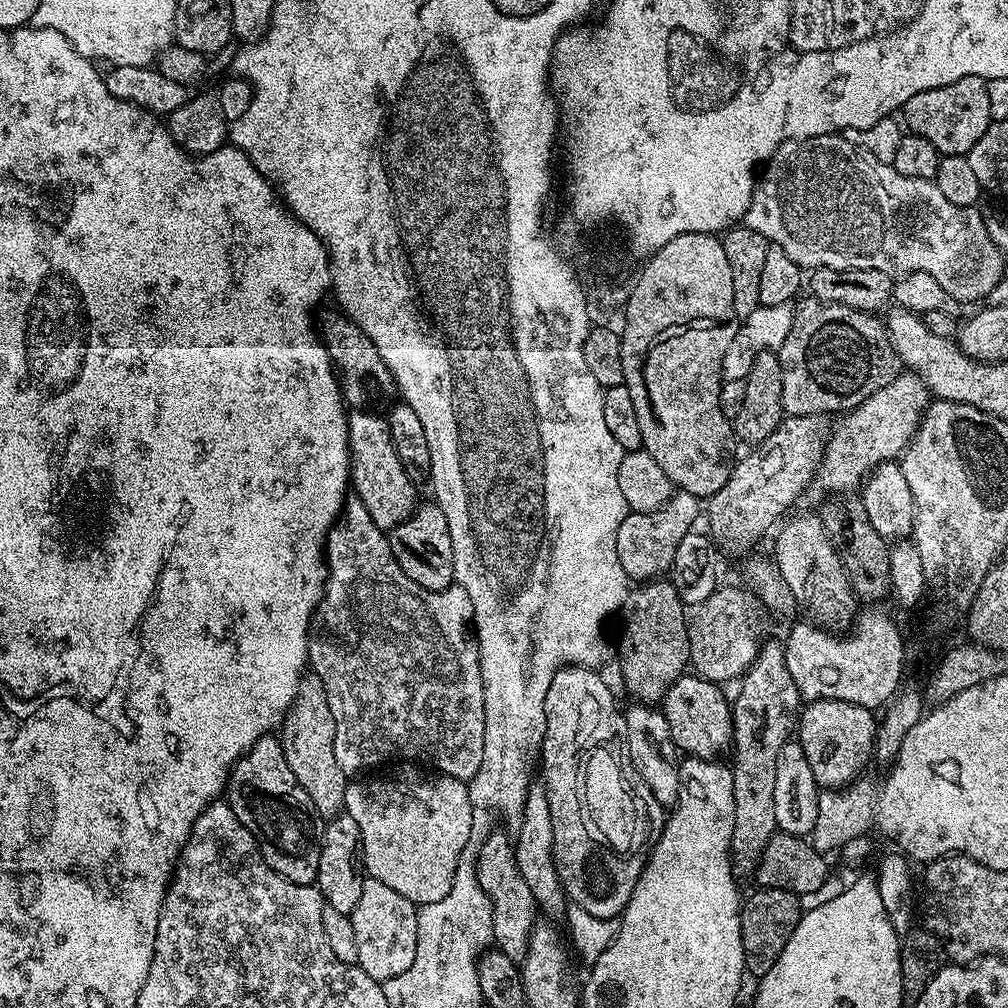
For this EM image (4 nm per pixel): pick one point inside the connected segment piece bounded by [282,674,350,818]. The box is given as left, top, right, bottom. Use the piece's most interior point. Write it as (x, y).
(308, 727)

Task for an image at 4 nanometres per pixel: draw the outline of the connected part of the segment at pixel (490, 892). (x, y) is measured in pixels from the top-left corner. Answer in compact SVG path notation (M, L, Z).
M492 830L484 837L484 843L476 857L476 877L480 889L492 899L492 938L495 947L506 958L523 961L532 928L538 923L538 909L534 902L534 894L530 894L530 886L526 886L526 878L518 874L516 850L513 841L504 832Z

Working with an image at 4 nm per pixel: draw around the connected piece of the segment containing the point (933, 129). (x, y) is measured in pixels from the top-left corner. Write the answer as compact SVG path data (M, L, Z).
M967 76L946 86L922 90L922 94L914 94L914 98L905 102L902 120L911 135L926 138L926 142L935 146L941 156L967 156L974 142L986 134L988 125L993 121L988 81Z

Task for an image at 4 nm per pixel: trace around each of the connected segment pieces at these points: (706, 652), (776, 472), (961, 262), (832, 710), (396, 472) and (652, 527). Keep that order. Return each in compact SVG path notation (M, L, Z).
M720 586L717 587L716 591L707 593L699 601L698 607L700 609L693 616L691 613L688 620L688 659L691 667L705 680L711 680L712 683L718 685L723 685L724 680L733 679L732 681L735 681L743 676L758 651L758 640L752 637L752 608L748 605L750 596L743 587L740 588Z
M785 416L774 430L774 434L770 434L770 438L766 438L751 450L745 451L748 453L741 460L739 457L733 463L732 473L726 486L722 486L718 494L707 497L706 500L706 520L708 516L708 524L712 527L710 536L717 549L721 548L732 556L743 557L748 554L743 554L743 552L750 551L763 538L764 531L772 523L775 525L785 515L783 512L799 498L804 487L811 480L813 483L817 479L822 449L830 434L827 427L824 429L824 422L826 422L824 416Z
M833 134L782 142L776 153L772 155L771 160L763 165L762 171L759 173L756 189L752 192L752 201L746 210L743 223L749 228L758 230L758 234L766 237L769 244L782 246L782 250L786 250L786 254L790 254L792 261L799 264L801 269L804 270L813 268L833 268L834 270L873 268L889 274L921 272L922 274L930 274L938 281L942 290L946 290L946 294L950 294L953 301L980 300L983 296L990 295L999 286L1000 279L1004 276L1006 257L1000 253L998 246L994 246L994 242L988 233L988 220L986 216L979 212L979 207L963 208L954 202L950 202L950 198L945 198L942 195L942 190L938 190L935 182L922 178L906 178L902 174L898 174L898 170L892 164L878 162L878 158L874 158L874 154L870 154L865 148L861 148L859 143L852 141L851 144L846 137L847 135L844 134Z
M813 700L803 705L798 716L798 739L821 789L835 790L847 785L857 775L855 772L873 759L878 720L872 716L873 709L845 700Z
M352 410L348 417L348 445L352 455L351 487L355 499L370 510L374 526L391 530L406 518L410 518L418 507L417 485L412 483L410 474L402 466L402 458L394 448L394 438L390 436L390 426L383 415L375 416L372 410Z
M673 491L671 498L653 512L629 512L618 526L618 562L626 570L629 581L647 582L671 573L674 554L686 534L697 527L696 519L702 516L702 504L688 492Z

